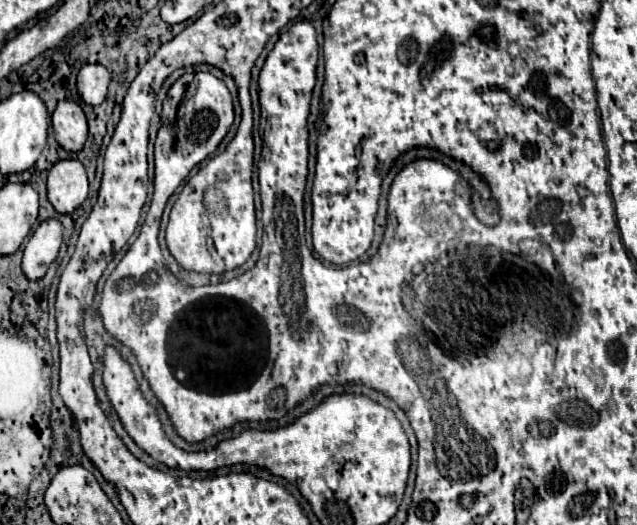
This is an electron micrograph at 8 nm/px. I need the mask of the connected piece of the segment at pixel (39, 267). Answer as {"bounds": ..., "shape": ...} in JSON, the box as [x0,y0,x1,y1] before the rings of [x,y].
{"bounds":[23,218,63,280],"shape":[[[47,218],[29,238],[23,250],[23,272],[29,280],[39,280],[45,276],[51,262],[57,258],[63,242],[63,226],[57,218]]]}

